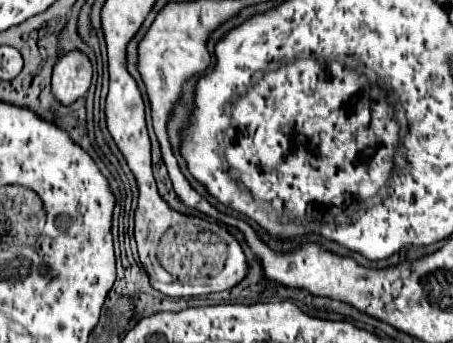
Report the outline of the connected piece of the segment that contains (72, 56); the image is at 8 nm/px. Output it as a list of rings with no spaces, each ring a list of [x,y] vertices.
[[[74,49],[56,61],[52,75],[52,91],[60,103],[70,105],[78,97],[84,97],[90,81],[92,63],[80,49]]]

